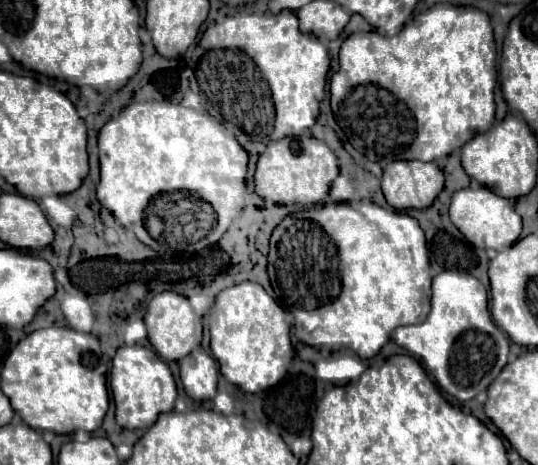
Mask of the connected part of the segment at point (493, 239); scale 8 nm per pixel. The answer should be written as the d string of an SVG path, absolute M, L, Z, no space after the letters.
M487 187L481 189L461 189L451 197L451 207L449 207L449 217L453 225L465 235L465 239L481 249L497 249L503 251L511 247L519 235L521 235L521 217L515 213L511 203Z

